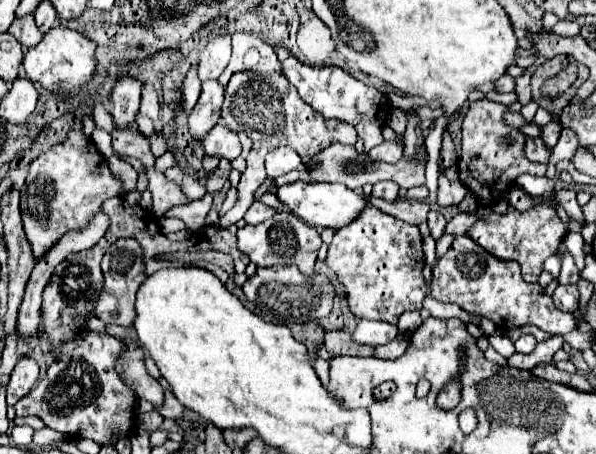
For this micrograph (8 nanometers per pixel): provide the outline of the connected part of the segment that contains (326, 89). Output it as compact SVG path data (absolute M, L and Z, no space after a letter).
M275 46L277 56L281 56L281 64L283 64L283 74L287 76L287 80L297 88L299 96L309 102L323 118L335 118L347 124L353 124L359 138L363 138L365 142L365 152L369 152L373 146L383 142L381 136L381 128L383 122L387 122L389 116L389 106L387 106L387 98L381 90L371 88L359 80L355 80L349 72L341 70L339 66L323 66L323 68L311 68L301 64L297 58L293 58L285 48Z

